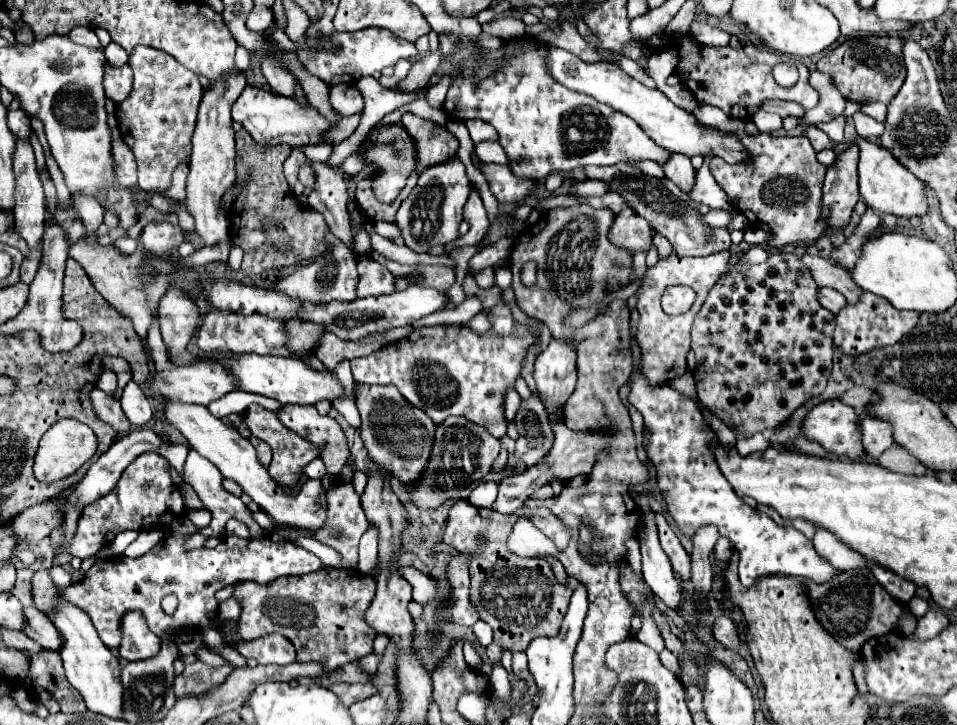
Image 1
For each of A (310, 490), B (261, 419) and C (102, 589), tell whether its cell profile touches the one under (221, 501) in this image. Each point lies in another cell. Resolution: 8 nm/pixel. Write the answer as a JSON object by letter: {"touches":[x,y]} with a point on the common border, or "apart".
{"A":{"touches":[208,460]},"B":"apart","C":{"touches":[176,533]}}

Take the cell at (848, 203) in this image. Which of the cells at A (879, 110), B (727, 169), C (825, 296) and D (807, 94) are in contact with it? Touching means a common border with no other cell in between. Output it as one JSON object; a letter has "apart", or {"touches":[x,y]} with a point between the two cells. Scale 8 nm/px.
{"A":"apart","B":{"touches":[821,198]},"C":"apart","D":"apart"}

